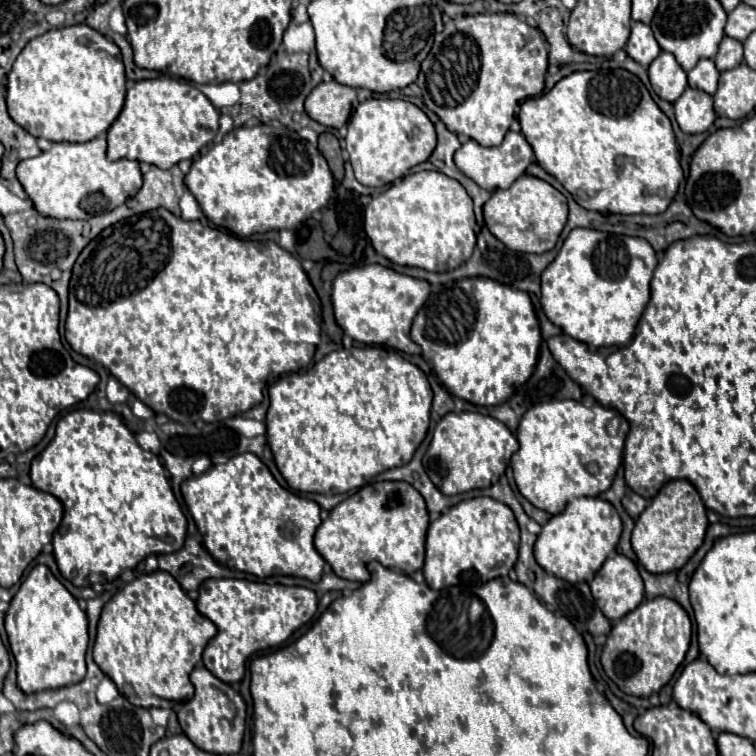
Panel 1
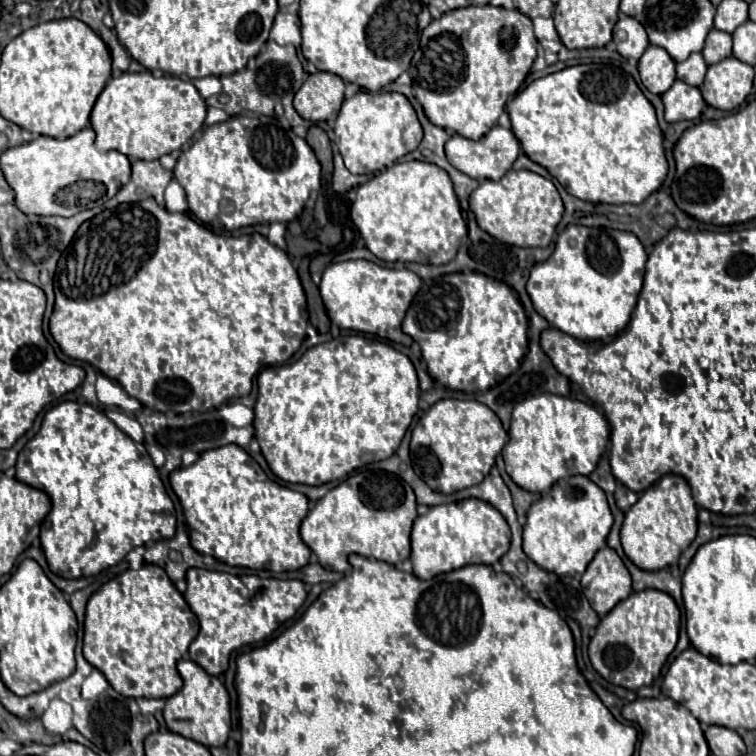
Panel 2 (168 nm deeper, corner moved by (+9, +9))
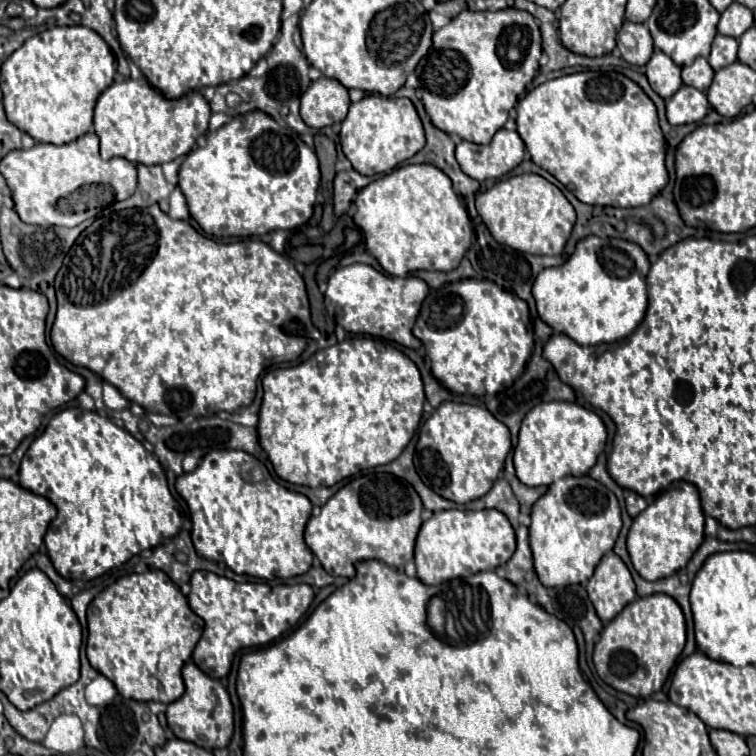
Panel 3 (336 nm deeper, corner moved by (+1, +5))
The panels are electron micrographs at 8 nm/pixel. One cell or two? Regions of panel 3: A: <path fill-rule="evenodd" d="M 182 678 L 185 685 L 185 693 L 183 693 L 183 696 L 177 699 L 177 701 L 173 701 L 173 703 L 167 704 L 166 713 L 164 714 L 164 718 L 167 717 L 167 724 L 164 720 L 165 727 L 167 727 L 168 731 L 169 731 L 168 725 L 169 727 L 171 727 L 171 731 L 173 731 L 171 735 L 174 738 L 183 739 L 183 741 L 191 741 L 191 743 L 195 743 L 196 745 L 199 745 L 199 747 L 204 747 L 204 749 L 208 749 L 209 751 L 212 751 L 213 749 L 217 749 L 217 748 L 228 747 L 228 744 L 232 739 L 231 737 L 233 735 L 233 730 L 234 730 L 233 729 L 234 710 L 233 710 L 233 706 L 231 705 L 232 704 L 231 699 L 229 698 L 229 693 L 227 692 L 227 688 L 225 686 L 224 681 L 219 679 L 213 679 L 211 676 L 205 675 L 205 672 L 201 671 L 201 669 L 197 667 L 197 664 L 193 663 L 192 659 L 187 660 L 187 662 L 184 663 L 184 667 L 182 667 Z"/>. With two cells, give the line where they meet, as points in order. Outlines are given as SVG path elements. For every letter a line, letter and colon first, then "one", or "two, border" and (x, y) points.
A: one

